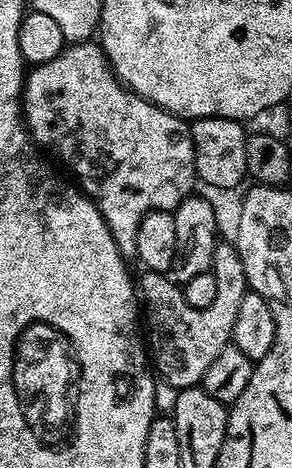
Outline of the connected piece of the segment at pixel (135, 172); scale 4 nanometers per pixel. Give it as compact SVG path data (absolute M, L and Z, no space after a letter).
M95 41L72 43L64 46L62 53L55 57L53 61L34 64L26 72L23 81L23 98L21 102L23 105L23 122L27 124L27 130L30 131L32 140L44 152L46 152L45 150L52 151L76 175L74 178L77 180L79 190L93 200L101 213L101 217L105 217L105 221L109 225L109 233L113 233L113 241L117 241L117 249L122 253L124 259L128 261L134 260L137 256L137 229L145 216L150 211L174 212L179 202L192 194L193 188L196 186L197 176L195 174L193 137L191 136L188 120L181 119L178 115L169 113L164 107L158 107L156 103L142 99L140 95L133 93L128 87L124 87L123 82L115 76L115 72L111 70L110 64L107 63L107 54L104 53L103 48Z

